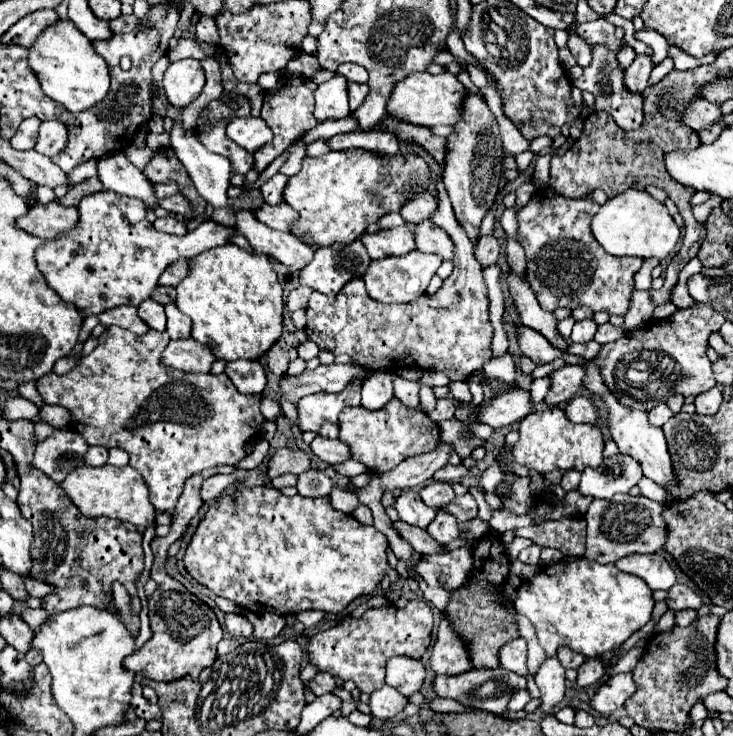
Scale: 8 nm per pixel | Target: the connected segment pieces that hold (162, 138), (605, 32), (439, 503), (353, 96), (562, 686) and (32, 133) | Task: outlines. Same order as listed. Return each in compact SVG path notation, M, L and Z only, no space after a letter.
M149 133L146 138L146 145L152 149L167 148L169 146L169 133Z
M598 18L594 22L576 22L574 32L584 38L590 46L606 46L612 52L620 52L624 42L616 40L614 36L614 24L606 22L604 18Z
M430 482L420 490L420 498L424 500L426 506L430 508L442 508L444 504L448 504L454 498L454 490L448 482Z
M348 84L348 100L350 100L350 110L352 112L364 102L366 94L368 94L366 84Z
M548 658L538 672L534 674L534 680L542 692L542 704L540 710L546 714L552 712L552 708L562 702L564 690L566 690L566 678L564 678L564 666L558 662L558 658Z
M28 118L20 124L18 132L12 136L10 144L14 150L32 150L34 144L36 144L36 132L38 132L38 126L40 126L40 120L36 118Z

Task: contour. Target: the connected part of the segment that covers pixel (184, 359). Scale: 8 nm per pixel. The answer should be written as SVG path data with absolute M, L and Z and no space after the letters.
M186 338L186 340L172 340L164 354L160 356L160 364L166 368L182 370L182 372L208 372L212 362L216 358L212 356L210 348L204 348L204 344L196 344L196 340Z

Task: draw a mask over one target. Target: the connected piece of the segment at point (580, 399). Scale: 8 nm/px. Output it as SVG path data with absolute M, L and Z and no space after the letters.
M574 396L568 400L566 408L564 408L564 414L570 422L574 424L580 424L580 422L586 422L586 424L594 424L596 422L596 408L592 406L592 400L584 398L584 396Z

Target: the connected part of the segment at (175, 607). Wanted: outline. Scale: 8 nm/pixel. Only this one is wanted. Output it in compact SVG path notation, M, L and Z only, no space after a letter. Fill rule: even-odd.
M208 468L208 470L188 478L176 508L172 512L172 524L170 524L168 536L152 542L154 566L150 572L150 578L158 584L156 592L148 600L152 638L144 644L144 648L140 648L136 654L132 654L124 660L124 668L134 674L140 674L142 678L150 678L150 680L158 680L158 682L174 682L184 676L190 676L192 680L198 680L198 674L204 668L212 666L216 660L216 644L222 640L222 628L216 620L216 614L196 596L186 592L186 588L180 582L172 580L164 568L166 550L170 548L170 544L174 544L182 536L184 528L188 526L188 522L194 518L194 514L198 512L203 503L199 495L202 482L214 474L218 474L218 470Z

